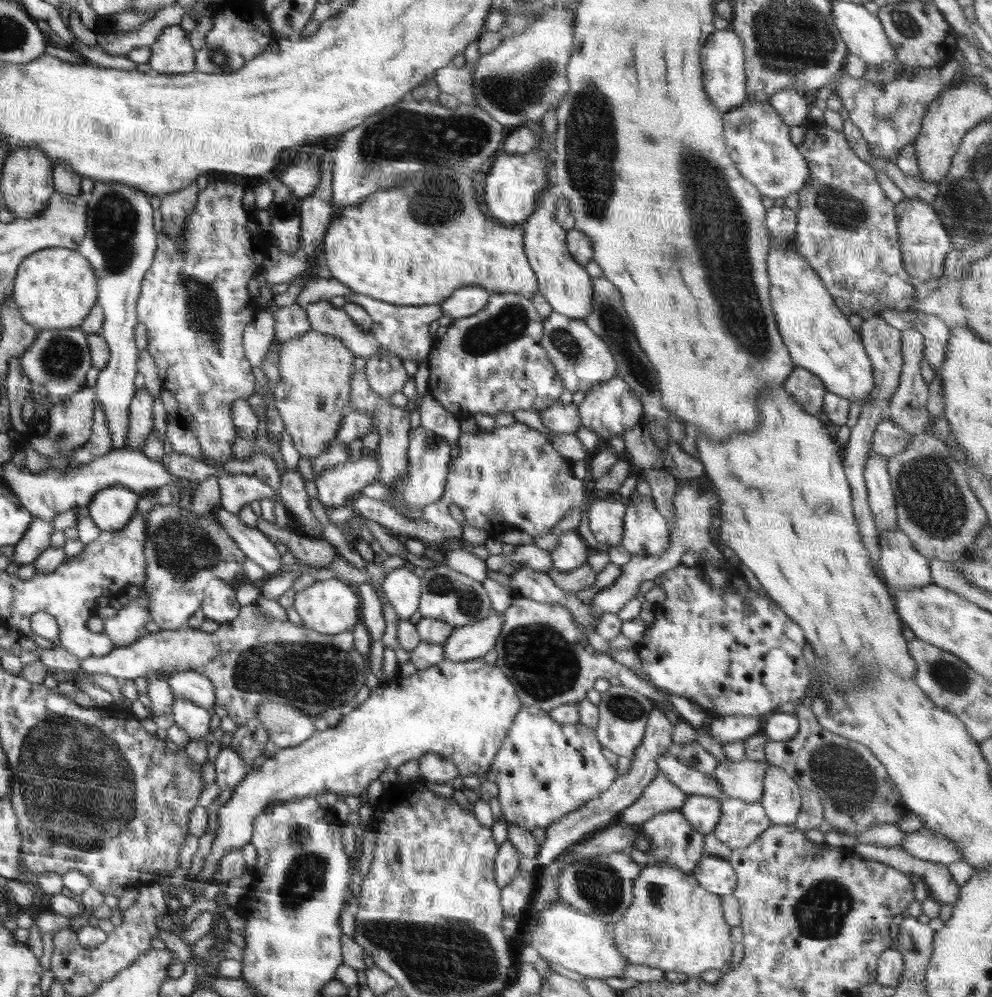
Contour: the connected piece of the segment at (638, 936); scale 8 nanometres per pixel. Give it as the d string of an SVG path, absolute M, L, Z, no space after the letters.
M648 864L641 868L633 884L632 904L624 916L614 926L614 942L618 954L627 964L643 964L659 968L664 973L675 971L690 977L699 978L707 970L721 969L732 959L734 944L731 927L722 914L720 895L712 894L699 885L693 873L682 872L672 864Z

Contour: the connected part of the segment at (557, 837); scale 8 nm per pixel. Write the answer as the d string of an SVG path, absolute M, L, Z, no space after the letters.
M656 707L650 712L645 728L645 737L640 746L635 750L631 758L631 767L628 773L619 775L616 780L601 792L594 800L587 802L583 807L569 812L564 818L553 822L545 829L545 841L539 845L539 851L534 859L537 864L549 865L566 854L570 845L595 834L605 827L609 827L618 818L619 813L628 808L650 784L650 781L657 775L659 770L656 766L656 759L666 751L672 749L673 725L668 718Z

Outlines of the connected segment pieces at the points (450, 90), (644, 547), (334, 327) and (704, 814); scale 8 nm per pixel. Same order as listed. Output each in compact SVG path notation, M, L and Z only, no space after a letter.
M474 39L463 52L466 64L462 68L457 68L453 64L438 68L434 73L435 80L440 87L440 91L454 96L460 103L466 106L479 108L480 102L476 103L474 93L472 93L472 73L481 55L478 48L478 39Z
M635 491L626 506L623 521L623 539L621 545L633 555L660 556L670 546L670 527L667 520L658 512L652 496L642 496Z
M330 299L313 302L305 309L311 330L339 338L355 357L368 359L379 353L381 344L374 335L356 326L343 308L331 305Z
M687 795L680 811L696 832L706 835L712 833L718 824L721 803L718 797Z

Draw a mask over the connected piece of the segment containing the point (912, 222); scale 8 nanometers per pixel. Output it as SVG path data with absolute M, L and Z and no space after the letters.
M918 198L905 199L895 204L897 231L903 256L903 268L914 277L915 282L940 278L944 272L946 255L952 250L948 233L932 204Z

